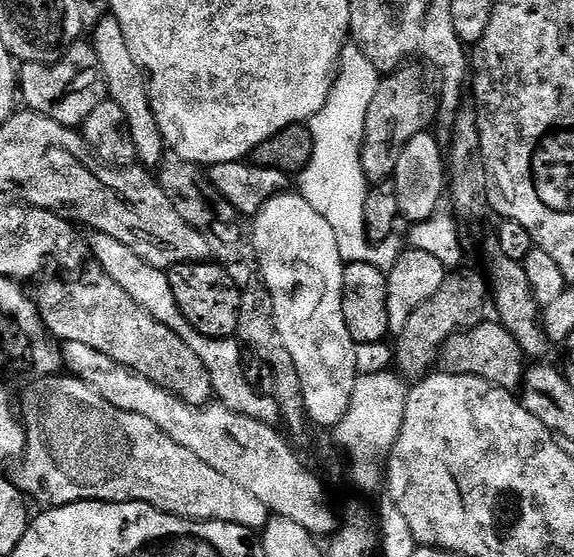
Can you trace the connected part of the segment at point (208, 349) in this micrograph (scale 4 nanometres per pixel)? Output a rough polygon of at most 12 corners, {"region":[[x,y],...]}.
{"region":[[106,233],[91,258],[154,321],[182,337],[223,407],[280,423],[271,394],[244,380],[241,344],[211,339],[182,317],[167,270]]}

